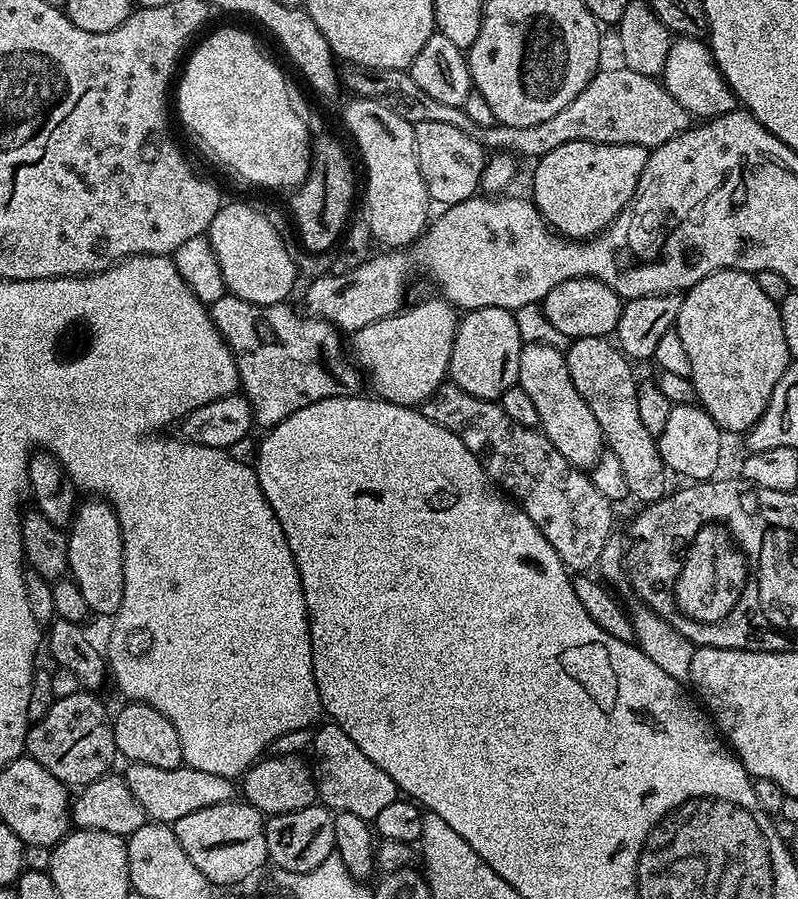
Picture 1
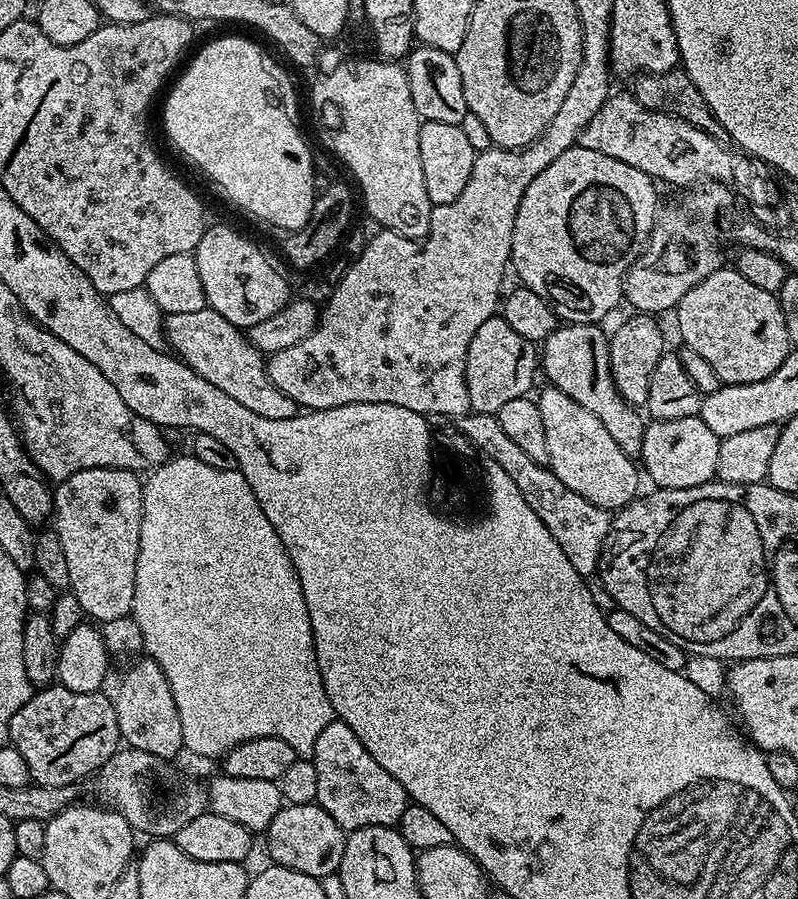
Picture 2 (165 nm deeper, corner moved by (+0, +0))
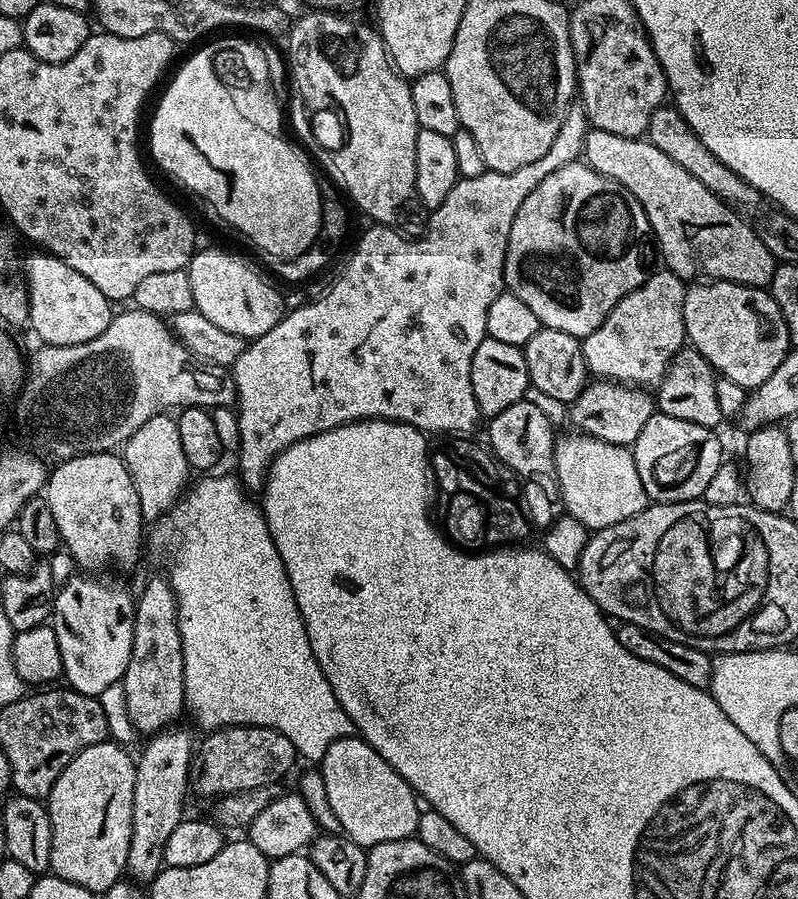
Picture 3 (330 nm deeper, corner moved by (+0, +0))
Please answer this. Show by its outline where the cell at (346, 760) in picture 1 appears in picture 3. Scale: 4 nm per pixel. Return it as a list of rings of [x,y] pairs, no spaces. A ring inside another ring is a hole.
[[[359,735],[338,738],[318,761],[318,769],[326,784],[330,809],[342,822],[342,833],[365,850],[382,842],[415,837],[422,808],[407,782]]]

